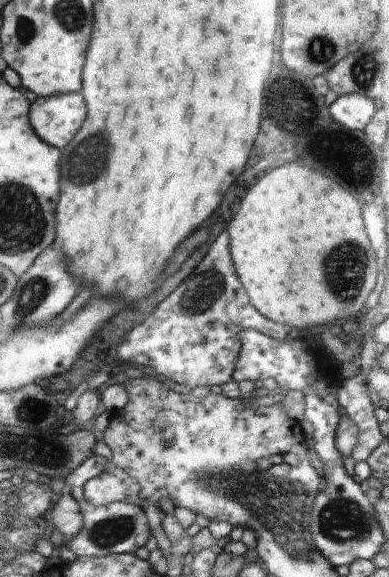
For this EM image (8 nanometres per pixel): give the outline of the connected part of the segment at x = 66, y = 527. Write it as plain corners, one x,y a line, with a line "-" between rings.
65,489
60,493
61,497
51,509
48,519
51,528
62,533
65,541
68,541
82,529
82,513
80,513
80,505
68,490

